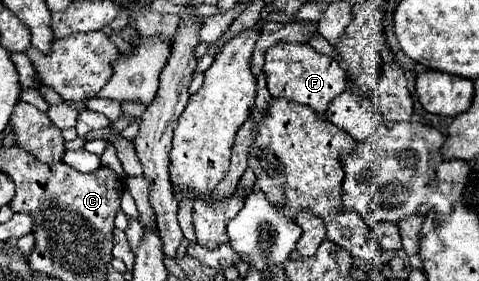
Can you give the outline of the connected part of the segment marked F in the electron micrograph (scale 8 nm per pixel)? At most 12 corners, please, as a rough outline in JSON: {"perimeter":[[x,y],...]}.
{"perimeter":[[308,43],[266,51],[272,97],[324,115],[348,87],[336,59]]}

